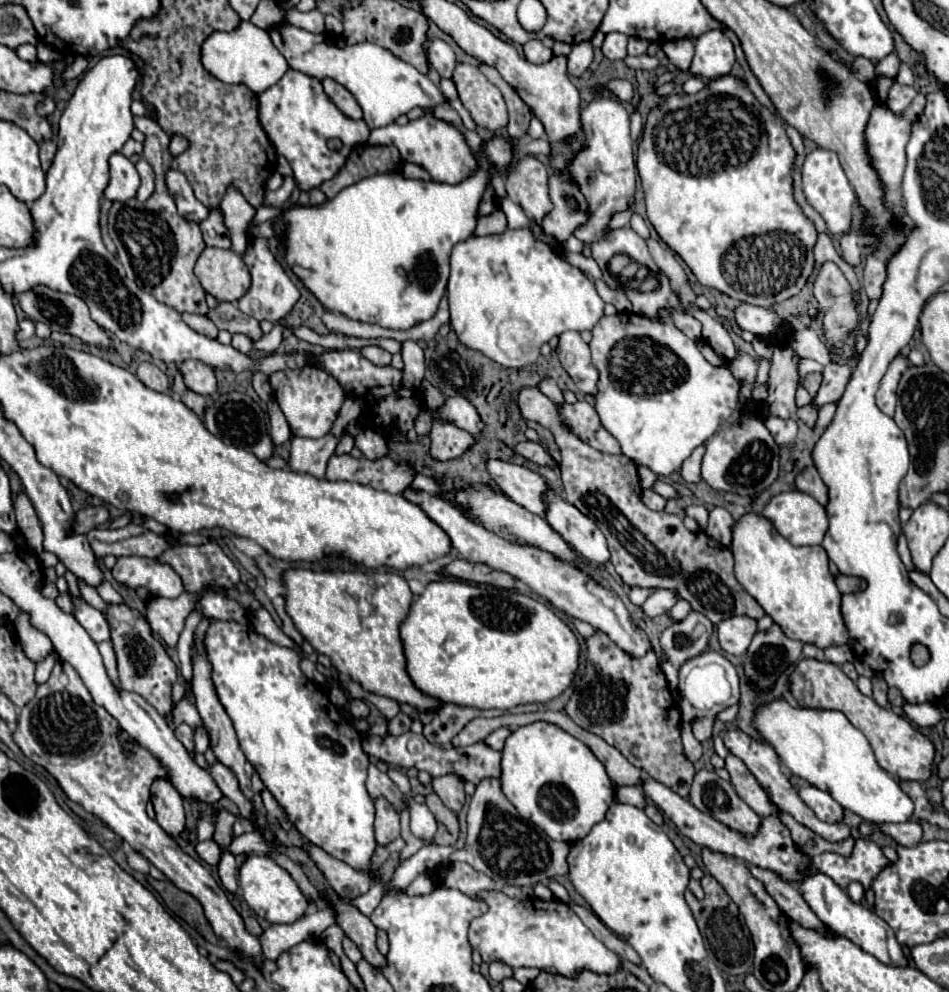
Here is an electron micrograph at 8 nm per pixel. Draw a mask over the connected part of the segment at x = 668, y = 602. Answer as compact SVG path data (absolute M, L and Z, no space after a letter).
M657 590L655 594L651 594L651 596L645 600L643 610L645 610L647 616L657 616L657 614L663 614L665 610L669 610L675 602L677 602L677 592Z

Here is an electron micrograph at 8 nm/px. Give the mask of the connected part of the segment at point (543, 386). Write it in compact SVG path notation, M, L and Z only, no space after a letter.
M551 378L543 380L543 382L539 384L539 390L541 390L545 396L549 396L557 406L563 406L563 404L565 404L565 400L563 400L563 392L557 388L555 380L551 380Z

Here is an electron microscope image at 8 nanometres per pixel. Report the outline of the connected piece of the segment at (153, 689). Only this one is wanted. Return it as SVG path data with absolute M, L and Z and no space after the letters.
M107 604L107 622L111 628L111 644L117 656L117 670L119 670L119 682L121 688L127 692L135 692L143 696L161 716L167 716L173 710L171 700L171 686L177 680L177 668L175 662L165 652L163 644L155 638L153 630L149 628L147 618L127 606L127 604Z

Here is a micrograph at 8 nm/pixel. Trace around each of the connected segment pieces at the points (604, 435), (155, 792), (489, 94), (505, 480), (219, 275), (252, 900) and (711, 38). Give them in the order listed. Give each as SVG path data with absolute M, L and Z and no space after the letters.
M579 400L575 404L565 404L563 408L559 408L559 414L563 424L569 426L571 432L589 446L605 454L621 454L617 440L603 428L595 408L589 402Z
M155 780L151 788L151 802L155 806L159 826L171 834L173 838L179 836L185 828L185 814L183 814L183 798L173 788L169 780Z
M457 64L453 72L463 106L477 126L497 132L507 126L507 106L497 86L493 86L477 66Z
M487 460L487 472L497 482L497 486L517 504L533 514L545 516L545 502L541 494L549 488L547 482L533 470L511 464L505 460Z
M205 248L195 264L203 290L221 302L237 302L251 284L249 270L233 250Z
M249 856L239 868L239 886L243 890L243 898L249 904L249 908L271 924L293 924L305 914L309 906L307 898L295 884L295 880L289 876L289 872L283 870L269 856Z
M709 30L695 40L695 56L689 72L703 80L727 76L735 64L731 40L721 30Z

